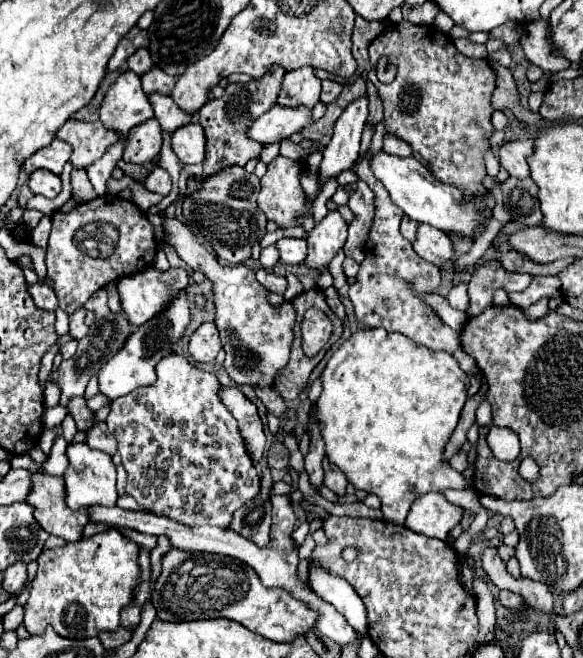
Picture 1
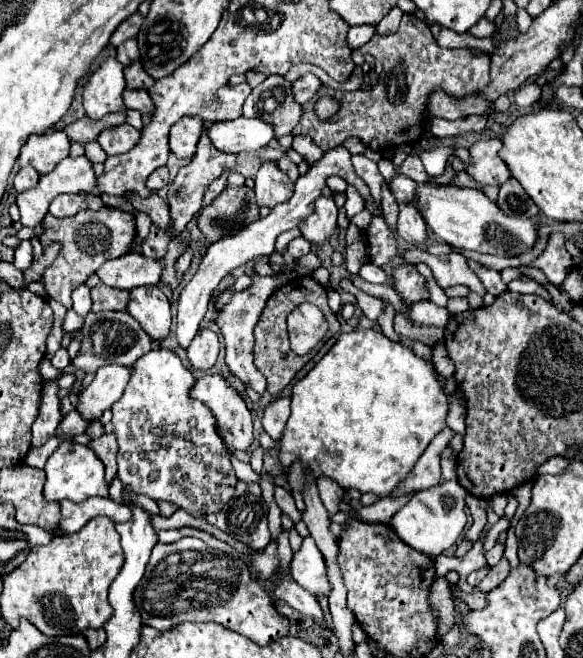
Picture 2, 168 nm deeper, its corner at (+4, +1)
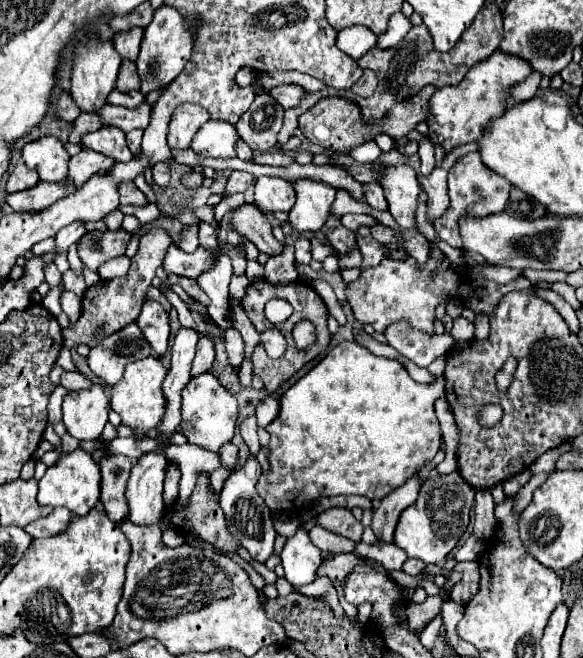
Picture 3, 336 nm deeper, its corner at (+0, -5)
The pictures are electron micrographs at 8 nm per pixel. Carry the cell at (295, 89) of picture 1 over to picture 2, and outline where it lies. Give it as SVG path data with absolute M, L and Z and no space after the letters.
M268 76L244 102L244 118L260 118L274 128L274 136L290 134L302 116L302 106L292 102L292 82Z

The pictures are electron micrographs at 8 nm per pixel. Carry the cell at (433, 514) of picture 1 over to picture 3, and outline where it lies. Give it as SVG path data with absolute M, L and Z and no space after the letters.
M438 472L430 474L420 488L418 500L402 512L394 534L394 544L400 546L408 554L408 558L418 558L426 564L444 564L446 556L454 550L454 546L466 532L472 504L474 490L472 486L468 486L468 482L462 480L458 472L446 476Z

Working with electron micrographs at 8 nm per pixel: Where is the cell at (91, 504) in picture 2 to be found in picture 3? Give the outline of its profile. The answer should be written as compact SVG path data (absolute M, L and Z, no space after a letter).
M54 508L50 516L28 524L24 530L32 538L52 538L52 536L58 536L60 532L64 532L64 528L70 524L70 520L72 520L72 512L68 512L68 508Z

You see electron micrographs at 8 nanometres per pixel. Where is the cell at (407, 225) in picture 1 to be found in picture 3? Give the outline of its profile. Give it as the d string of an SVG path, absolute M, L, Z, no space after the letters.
M370 182L364 186L364 192L366 192L366 200L372 208L380 210L380 212L386 212L388 208L388 202L386 202L386 196L384 196L384 190L378 182Z

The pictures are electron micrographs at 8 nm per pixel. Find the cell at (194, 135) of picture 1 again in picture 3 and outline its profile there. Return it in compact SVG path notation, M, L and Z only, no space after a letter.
M180 104L170 120L168 144L170 148L188 150L196 132L210 120L210 114L196 104Z

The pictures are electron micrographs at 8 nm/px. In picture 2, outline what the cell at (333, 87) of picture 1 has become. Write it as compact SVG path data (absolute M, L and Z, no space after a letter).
M304 74L300 76L296 82L292 82L292 94L294 94L294 102L304 104L308 102L316 90L320 88L320 80L314 74Z

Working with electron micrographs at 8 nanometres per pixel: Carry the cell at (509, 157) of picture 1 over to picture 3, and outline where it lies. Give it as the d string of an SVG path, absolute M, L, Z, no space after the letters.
M470 152L464 158L460 158L448 172L448 190L450 190L450 208L442 218L434 222L434 228L438 236L448 242L454 248L462 248L462 240L458 234L458 218L460 216L488 216L494 212L502 212L508 202L510 182L492 172L482 160L478 152Z

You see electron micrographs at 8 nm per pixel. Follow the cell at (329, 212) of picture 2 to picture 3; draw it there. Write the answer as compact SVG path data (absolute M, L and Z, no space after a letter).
M296 180L292 182L296 190L296 204L290 210L288 222L298 232L318 232L324 228L330 208L336 196L336 188L326 186L314 180Z

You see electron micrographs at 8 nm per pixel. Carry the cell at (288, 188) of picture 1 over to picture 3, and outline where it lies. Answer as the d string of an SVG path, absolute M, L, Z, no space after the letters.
M260 176L256 180L256 206L262 212L276 212L276 210L290 212L294 202L296 192L288 180L272 176Z

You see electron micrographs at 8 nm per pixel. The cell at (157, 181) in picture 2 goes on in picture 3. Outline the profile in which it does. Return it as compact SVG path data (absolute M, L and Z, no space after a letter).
M166 162L162 164L156 164L152 168L152 174L154 174L154 182L160 186L160 188L166 188L168 182L170 182L170 166Z

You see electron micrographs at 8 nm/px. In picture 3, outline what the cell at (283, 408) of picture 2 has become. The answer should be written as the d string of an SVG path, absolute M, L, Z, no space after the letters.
M266 396L258 408L256 408L256 418L258 418L258 426L266 428L270 422L274 422L280 414L280 402L274 396Z

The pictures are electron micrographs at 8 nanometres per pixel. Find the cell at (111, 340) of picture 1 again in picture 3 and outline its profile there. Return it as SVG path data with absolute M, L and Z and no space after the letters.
M132 322L120 332L112 332L100 344L90 350L88 366L90 370L102 378L108 386L118 384L124 376L124 368L130 362L146 358L152 354L152 348L140 328Z

